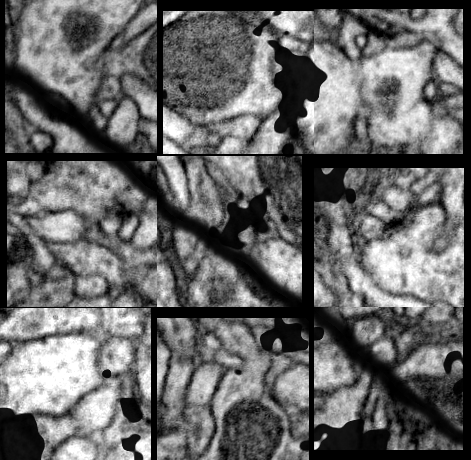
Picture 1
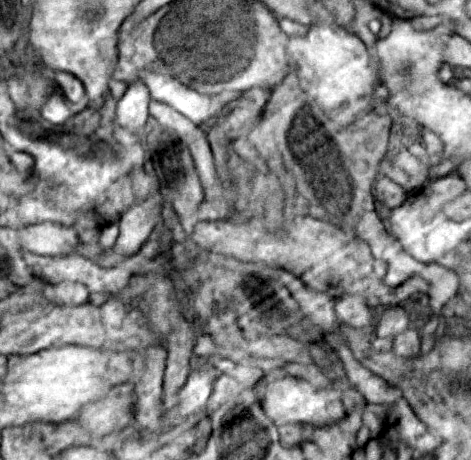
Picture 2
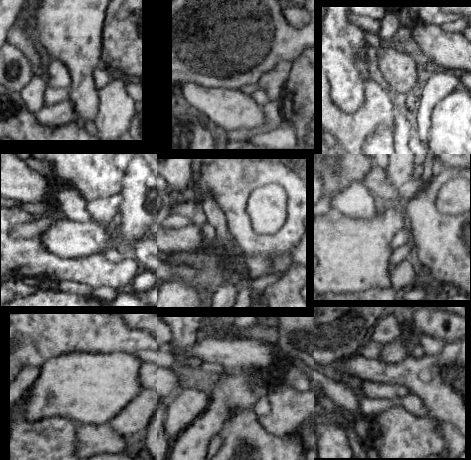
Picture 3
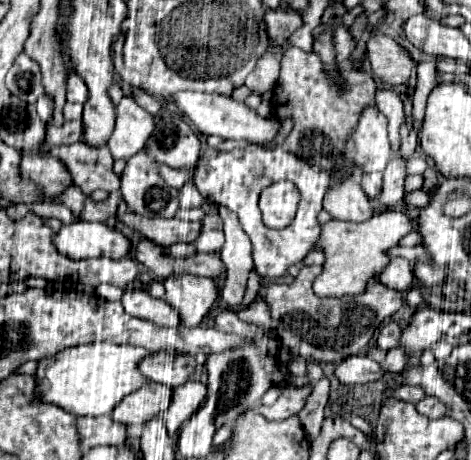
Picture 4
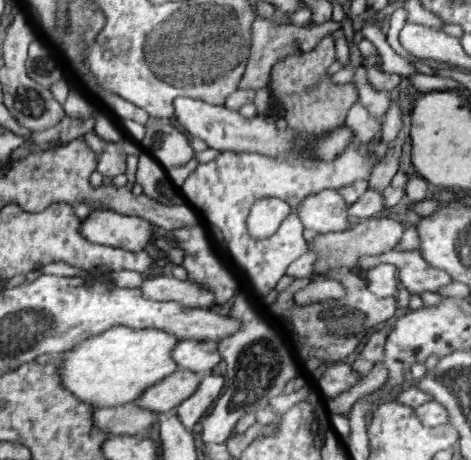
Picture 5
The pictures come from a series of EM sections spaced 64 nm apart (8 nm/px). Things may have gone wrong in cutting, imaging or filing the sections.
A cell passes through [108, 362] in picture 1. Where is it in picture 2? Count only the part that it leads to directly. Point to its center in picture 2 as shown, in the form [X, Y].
[129, 366]

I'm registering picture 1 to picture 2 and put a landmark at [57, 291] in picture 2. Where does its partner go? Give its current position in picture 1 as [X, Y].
[78, 279]

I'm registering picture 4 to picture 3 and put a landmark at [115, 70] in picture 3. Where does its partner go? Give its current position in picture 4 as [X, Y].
[131, 84]

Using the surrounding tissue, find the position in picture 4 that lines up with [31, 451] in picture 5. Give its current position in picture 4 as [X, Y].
[23, 457]

